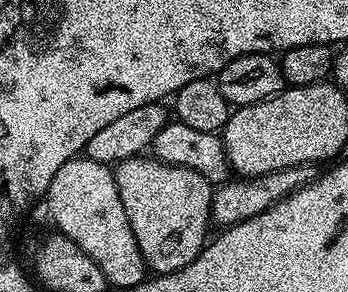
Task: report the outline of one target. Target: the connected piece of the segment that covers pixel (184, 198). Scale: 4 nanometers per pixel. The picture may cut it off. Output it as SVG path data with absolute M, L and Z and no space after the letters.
M147 154L118 161L113 171L119 201L125 206L125 218L129 218L144 265L155 274L176 272L181 266L189 266L209 240L207 224L212 221L213 185L193 170L163 164Z

